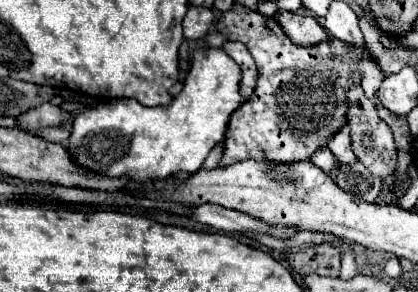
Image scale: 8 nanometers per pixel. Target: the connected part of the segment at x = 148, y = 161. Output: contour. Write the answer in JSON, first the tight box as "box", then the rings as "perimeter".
{"box":[65,49,243,183],"perimeter":[[[197,49],[183,91],[175,95],[171,105],[145,107],[135,99],[111,99],[101,103],[97,109],[85,109],[75,117],[65,149],[79,167],[105,177],[125,177],[133,183],[167,181],[181,171],[195,173],[201,169],[209,151],[225,139],[229,117],[243,103],[243,97],[239,95],[239,81],[241,69],[223,49]]]}

